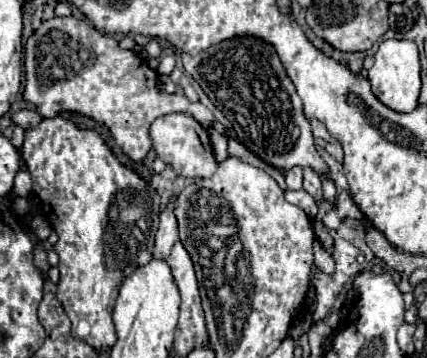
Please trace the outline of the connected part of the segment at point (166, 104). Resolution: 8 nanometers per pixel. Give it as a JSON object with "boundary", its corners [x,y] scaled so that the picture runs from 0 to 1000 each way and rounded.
{"boundary":[[[124,47],[101,59],[96,75],[63,109],[59,120],[59,254],[54,277],[77,293],[96,327],[129,327],[138,316],[185,316],[199,327],[241,344],[269,399],[293,422],[293,433],[311,450],[330,450],[354,422],[349,388],[349,349],[363,327],[410,310],[447,316],[471,349],[494,360],[504,349],[504,321],[471,288],[443,288],[433,265],[391,265],[368,243],[368,204],[311,142],[283,137],[274,109],[251,103],[246,92],[227,87],[204,59],[180,47]]]}

